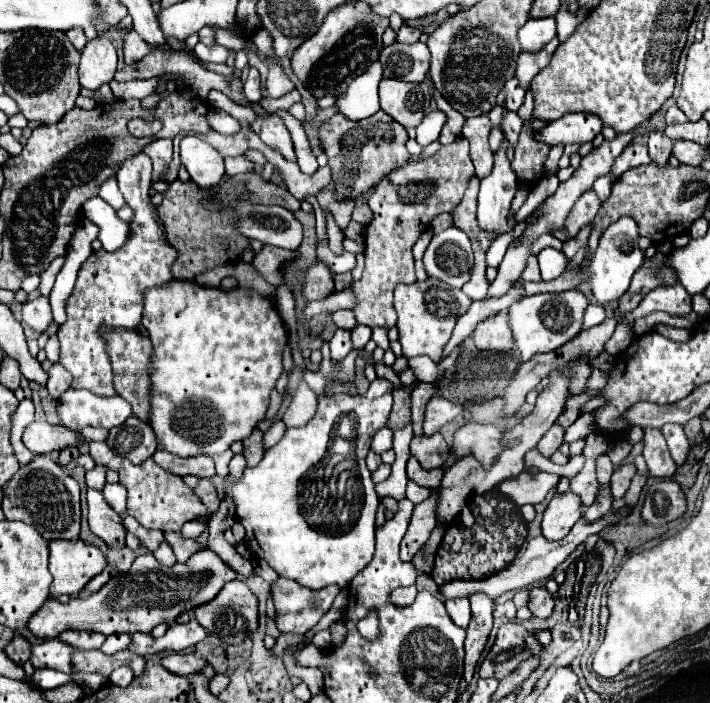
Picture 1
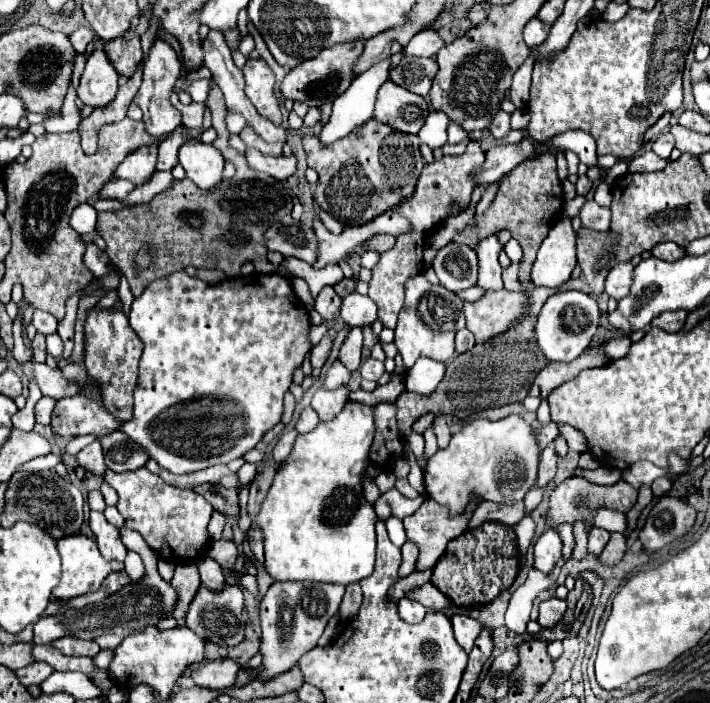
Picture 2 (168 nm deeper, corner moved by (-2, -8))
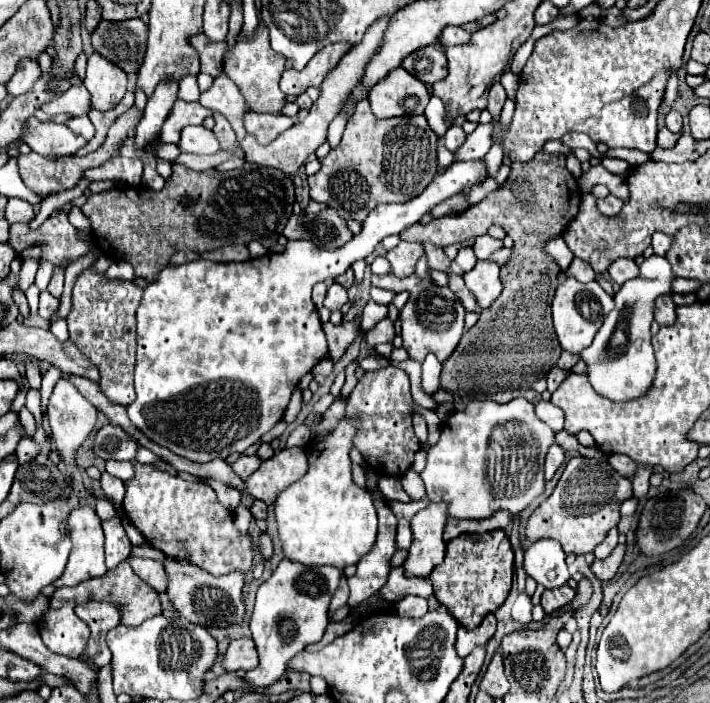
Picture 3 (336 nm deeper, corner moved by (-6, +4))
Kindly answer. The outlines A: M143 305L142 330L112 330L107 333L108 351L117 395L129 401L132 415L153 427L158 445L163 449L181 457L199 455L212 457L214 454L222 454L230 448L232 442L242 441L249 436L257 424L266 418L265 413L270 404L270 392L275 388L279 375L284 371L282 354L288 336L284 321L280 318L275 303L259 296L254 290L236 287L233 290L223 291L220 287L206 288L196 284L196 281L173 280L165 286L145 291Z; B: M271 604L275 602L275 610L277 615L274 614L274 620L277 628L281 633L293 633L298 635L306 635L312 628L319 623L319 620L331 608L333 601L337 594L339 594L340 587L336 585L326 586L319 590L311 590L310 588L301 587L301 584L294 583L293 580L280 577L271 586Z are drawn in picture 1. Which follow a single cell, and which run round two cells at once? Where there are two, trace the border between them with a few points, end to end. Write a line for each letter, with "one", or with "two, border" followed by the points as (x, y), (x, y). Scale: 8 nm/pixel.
A: two, border (142, 329), (148, 335), (152, 347), (150, 367), (152, 392), (149, 422)
B: one

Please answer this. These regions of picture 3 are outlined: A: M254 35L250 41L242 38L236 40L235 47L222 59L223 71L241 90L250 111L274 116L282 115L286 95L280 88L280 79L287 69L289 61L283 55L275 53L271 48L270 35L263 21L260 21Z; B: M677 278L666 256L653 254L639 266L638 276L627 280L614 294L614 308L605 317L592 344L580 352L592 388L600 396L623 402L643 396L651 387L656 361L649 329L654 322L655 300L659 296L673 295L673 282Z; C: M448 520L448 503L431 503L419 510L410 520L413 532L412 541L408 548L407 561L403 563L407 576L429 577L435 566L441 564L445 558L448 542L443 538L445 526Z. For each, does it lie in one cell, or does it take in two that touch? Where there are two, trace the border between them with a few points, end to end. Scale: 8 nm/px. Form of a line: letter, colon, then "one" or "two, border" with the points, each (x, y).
A: one
B: one
C: one

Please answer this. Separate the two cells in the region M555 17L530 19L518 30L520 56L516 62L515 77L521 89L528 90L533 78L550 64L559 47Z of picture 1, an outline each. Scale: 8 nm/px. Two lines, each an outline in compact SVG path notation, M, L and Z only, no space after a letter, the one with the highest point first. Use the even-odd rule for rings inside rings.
M555 17L530 19L518 30L520 51L540 52L557 35Z
M556 37L545 44L540 52L530 53L520 51L516 62L515 77L519 80L521 89L528 90L533 78L550 64L555 49L559 47L559 39Z

